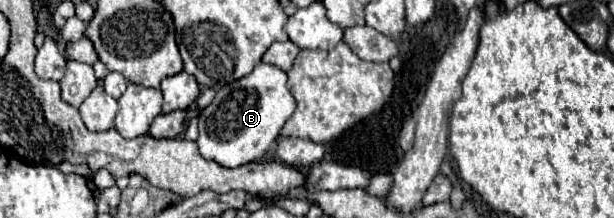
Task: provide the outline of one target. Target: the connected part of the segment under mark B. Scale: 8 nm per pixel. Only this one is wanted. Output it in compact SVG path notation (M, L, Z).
M259 63L255 69L223 85L213 103L199 113L199 153L207 161L215 161L223 167L239 167L261 159L277 141L285 121L295 111L295 99L287 89L287 73L275 65Z

